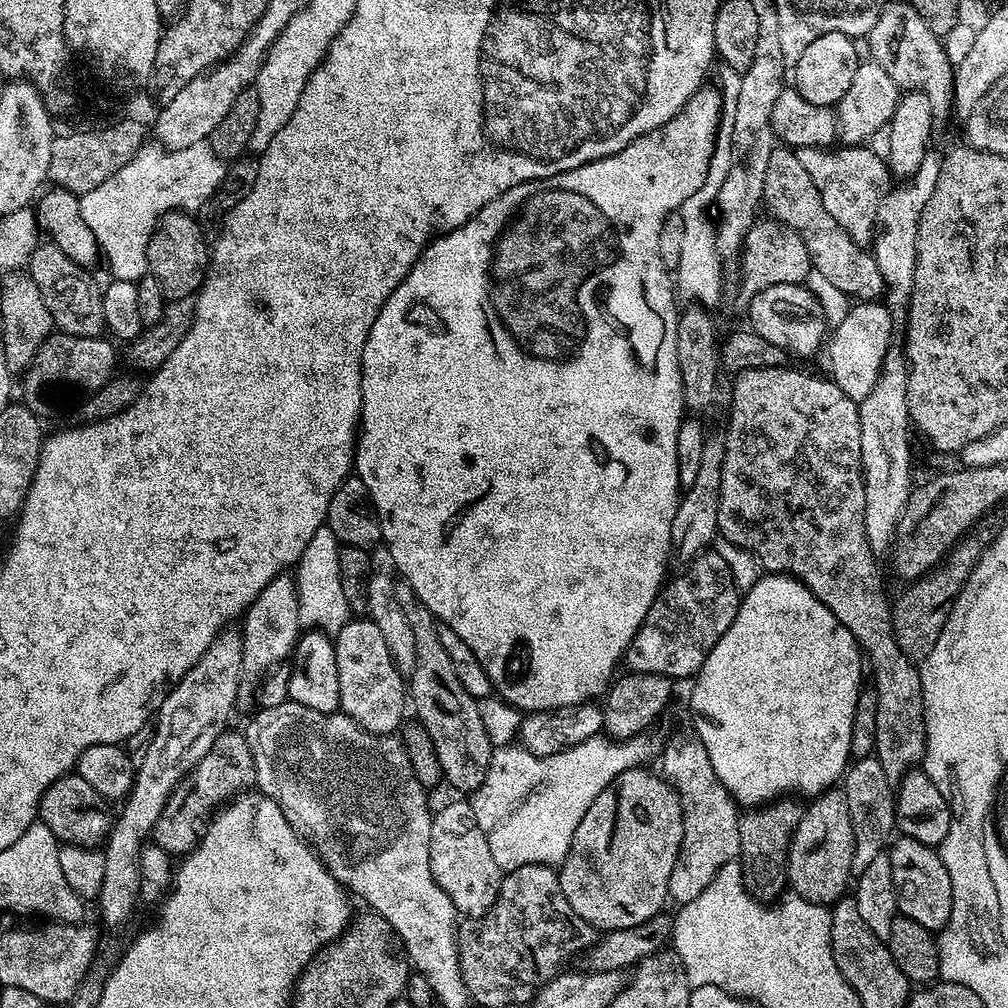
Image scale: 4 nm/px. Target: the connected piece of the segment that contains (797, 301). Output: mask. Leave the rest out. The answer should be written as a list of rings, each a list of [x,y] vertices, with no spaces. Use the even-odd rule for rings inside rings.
[[[804,284],[778,285],[762,290],[747,305],[746,311],[752,319],[751,331],[756,332],[766,342],[774,342],[774,346],[782,346],[782,350],[795,356],[812,356],[826,340],[826,325],[822,318],[822,306],[810,294]]]

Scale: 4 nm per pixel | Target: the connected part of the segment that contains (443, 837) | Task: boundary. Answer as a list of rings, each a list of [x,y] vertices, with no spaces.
[[[469,801],[450,802],[435,811],[431,826],[431,872],[461,917],[481,920],[489,915],[502,890],[503,875],[490,852]]]

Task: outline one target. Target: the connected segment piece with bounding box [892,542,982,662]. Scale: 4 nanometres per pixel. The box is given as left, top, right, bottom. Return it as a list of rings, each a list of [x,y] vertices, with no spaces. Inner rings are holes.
[[[957,543],[956,547],[948,553],[942,566],[920,577],[919,580],[909,583],[908,588],[900,597],[895,597],[892,604],[892,633],[908,659],[913,662],[921,662],[927,658],[934,644],[938,642],[938,636],[950,617],[951,608],[955,599],[958,598],[964,583],[975,570],[976,564],[980,563],[982,548],[976,544]]]

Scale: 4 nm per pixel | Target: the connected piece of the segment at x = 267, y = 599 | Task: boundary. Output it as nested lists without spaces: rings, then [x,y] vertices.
[[[285,574],[272,580],[270,586],[248,608],[242,623],[244,623],[244,632],[242,631],[244,657],[240,670],[243,687],[248,689],[255,686],[256,680],[263,681],[272,672],[271,668],[279,669],[279,664],[287,656],[289,659],[296,651],[296,642],[302,635],[302,621],[295,579]]]

